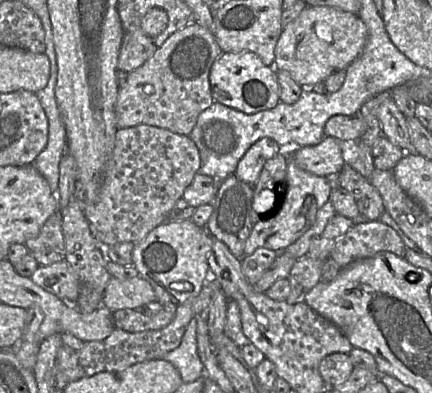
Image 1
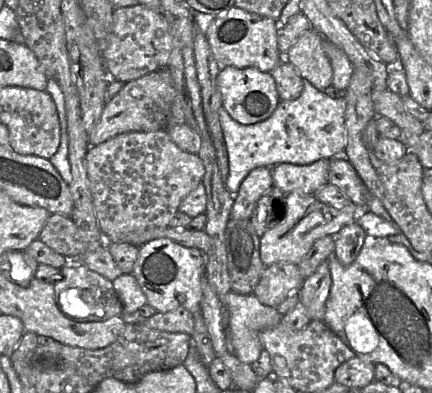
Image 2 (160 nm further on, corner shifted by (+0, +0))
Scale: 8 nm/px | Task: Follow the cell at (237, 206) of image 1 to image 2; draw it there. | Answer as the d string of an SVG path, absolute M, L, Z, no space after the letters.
M230 218L225 229L225 246L231 291L254 294L266 266L260 259L260 237L251 221Z

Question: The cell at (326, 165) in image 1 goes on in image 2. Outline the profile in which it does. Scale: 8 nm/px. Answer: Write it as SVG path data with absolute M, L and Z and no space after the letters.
M320 159L308 165L281 163L272 167L273 187L285 195L299 193L314 194L328 183L330 159Z

